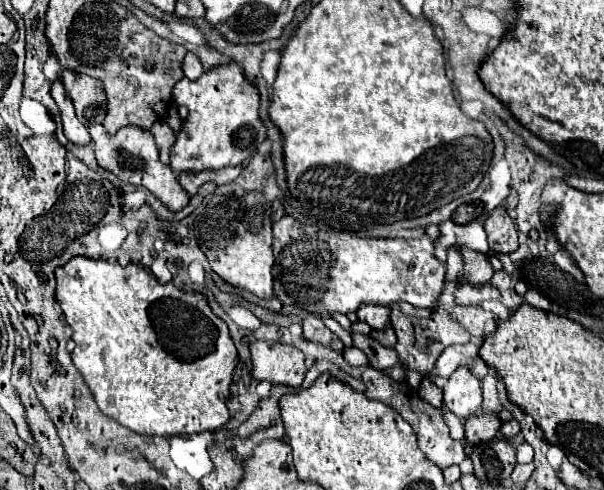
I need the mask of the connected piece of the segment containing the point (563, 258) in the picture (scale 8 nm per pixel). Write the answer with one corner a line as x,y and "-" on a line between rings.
560,249
560,251
554,255
554,261
558,263
558,267
560,267
560,269
568,271
574,279
578,279
580,283
584,283
584,275
582,275
582,271
578,269
578,265
574,263
574,259
570,257
570,253
566,253
564,249

